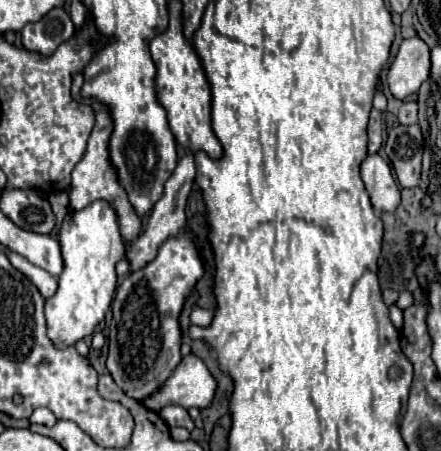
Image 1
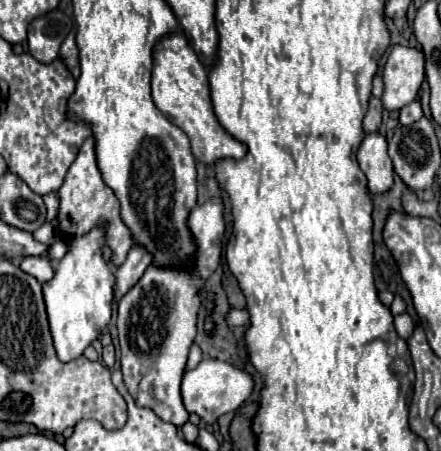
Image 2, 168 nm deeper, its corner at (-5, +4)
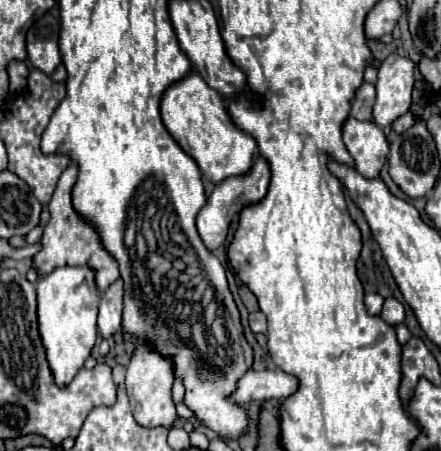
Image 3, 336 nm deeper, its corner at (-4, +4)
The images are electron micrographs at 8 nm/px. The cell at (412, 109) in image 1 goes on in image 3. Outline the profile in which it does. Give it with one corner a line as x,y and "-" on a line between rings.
407,112
407,114
399,116
399,118
393,122
393,130
395,130
397,134
401,134
403,130
411,128
411,126
413,126
413,122
415,122
415,114
413,114
413,112

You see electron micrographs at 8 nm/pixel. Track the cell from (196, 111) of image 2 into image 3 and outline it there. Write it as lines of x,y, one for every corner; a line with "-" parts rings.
191,68
191,72
183,80
173,82
163,92
161,118
169,134
197,162
201,174
213,184
219,184
229,176
245,174
251,168
253,156
257,152
255,140
233,124
219,92
207,86
207,82
199,76
199,72
195,72
195,68

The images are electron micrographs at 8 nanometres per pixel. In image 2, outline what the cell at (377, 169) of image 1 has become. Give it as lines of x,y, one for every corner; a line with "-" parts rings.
366,132
356,152
356,160
368,178
368,190
372,194
386,192
392,186
394,168
386,146
388,142
380,132

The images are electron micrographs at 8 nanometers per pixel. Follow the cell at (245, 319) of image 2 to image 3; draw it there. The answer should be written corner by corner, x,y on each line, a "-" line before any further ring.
263,312
249,314
249,328
251,328
255,334
259,334
259,332
263,332
263,334
265,334
265,330
267,330
267,320
265,320
265,314
263,314

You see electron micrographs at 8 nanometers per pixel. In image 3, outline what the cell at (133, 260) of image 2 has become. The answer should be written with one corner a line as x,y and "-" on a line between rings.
119,278
101,296
97,326
103,338
109,338
113,332
121,328
121,314
123,314
123,280

